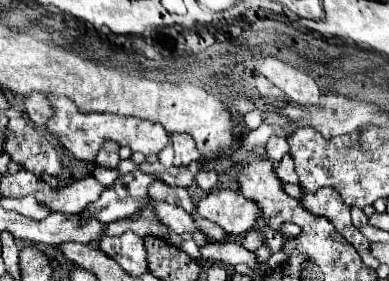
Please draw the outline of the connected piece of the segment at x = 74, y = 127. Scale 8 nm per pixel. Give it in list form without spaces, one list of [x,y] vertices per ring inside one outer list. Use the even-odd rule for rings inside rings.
[[[50,98],[50,102],[52,102],[56,114],[46,124],[46,128],[54,136],[58,136],[62,140],[64,148],[70,150],[78,160],[94,162],[106,140],[112,140],[120,146],[128,146],[128,148],[132,148],[132,152],[142,152],[144,156],[160,154],[160,150],[170,144],[170,136],[160,124],[154,124],[154,122],[148,122],[142,118],[114,116],[114,114],[100,114],[100,112],[98,114],[82,114],[82,112],[78,112],[76,104],[66,98]]]

